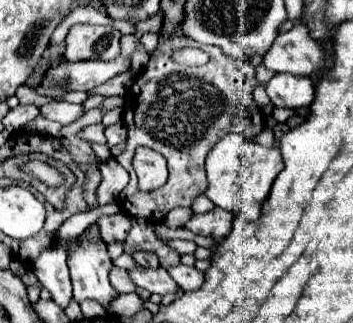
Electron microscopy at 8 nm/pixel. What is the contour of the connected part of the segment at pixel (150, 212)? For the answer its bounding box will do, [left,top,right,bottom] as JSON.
[116,36,264,224]

